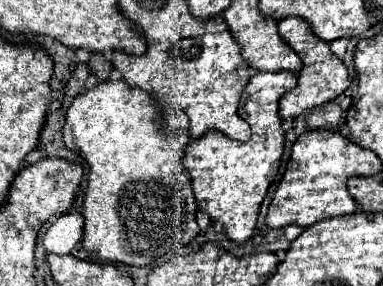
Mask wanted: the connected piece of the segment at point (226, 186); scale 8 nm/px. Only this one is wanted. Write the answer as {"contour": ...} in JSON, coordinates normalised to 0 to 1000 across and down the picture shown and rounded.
{"contour":[[[666,252],[634,315],[624,357],[624,406],[655,441],[661,476],[650,497],[619,497],[577,462],[540,462],[499,490],[483,531],[483,587],[499,608],[504,671],[520,734],[540,741],[556,776],[577,776],[587,811],[614,846],[655,832],[676,748],[676,720],[713,643],[739,545],[744,462],[728,406],[728,343],[775,294],[765,252]]]}

